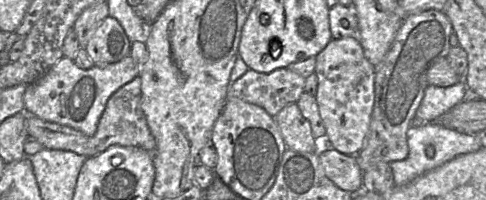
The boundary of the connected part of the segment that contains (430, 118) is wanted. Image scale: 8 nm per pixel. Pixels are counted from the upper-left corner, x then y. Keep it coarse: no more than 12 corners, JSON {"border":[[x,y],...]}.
{"border":[[464,77],[449,87],[428,85],[415,117],[436,122],[467,99]]}

